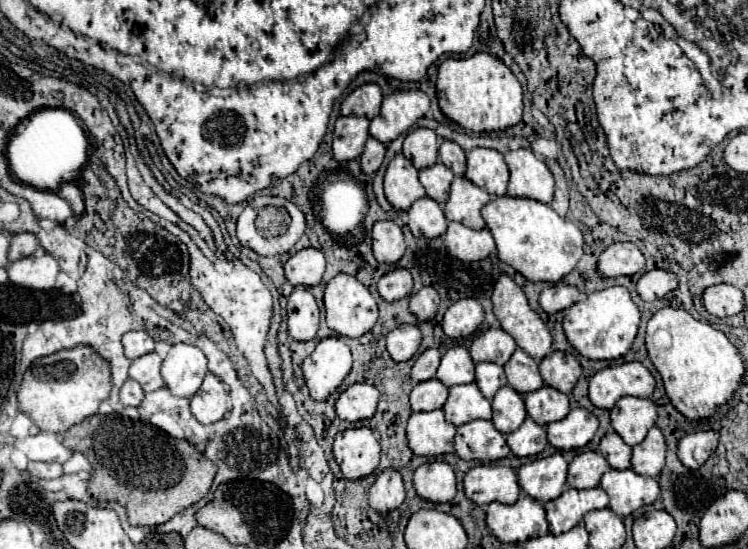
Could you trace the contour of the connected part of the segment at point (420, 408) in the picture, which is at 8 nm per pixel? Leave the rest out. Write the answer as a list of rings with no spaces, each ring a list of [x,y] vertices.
[[[425,380],[413,386],[411,390],[411,408],[413,412],[429,412],[435,408],[441,408],[449,396],[449,388],[437,380]]]

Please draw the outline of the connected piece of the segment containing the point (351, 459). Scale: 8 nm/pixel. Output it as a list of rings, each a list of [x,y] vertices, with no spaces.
[[[347,428],[335,436],[333,456],[349,480],[369,476],[379,466],[379,440],[371,428]]]

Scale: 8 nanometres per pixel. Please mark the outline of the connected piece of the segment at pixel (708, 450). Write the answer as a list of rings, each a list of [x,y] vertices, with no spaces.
[[[697,432],[697,434],[687,434],[679,440],[679,450],[677,456],[679,460],[691,468],[697,470],[699,466],[705,464],[705,460],[713,454],[717,448],[719,434],[717,432]]]

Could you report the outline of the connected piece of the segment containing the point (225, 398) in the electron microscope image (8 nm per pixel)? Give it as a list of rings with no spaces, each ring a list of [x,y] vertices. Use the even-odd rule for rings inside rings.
[[[207,374],[201,388],[191,398],[193,416],[201,424],[211,424],[211,422],[221,420],[229,410],[231,410],[229,392],[225,384],[215,374]]]

